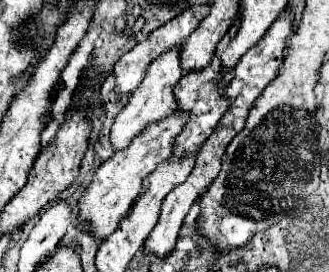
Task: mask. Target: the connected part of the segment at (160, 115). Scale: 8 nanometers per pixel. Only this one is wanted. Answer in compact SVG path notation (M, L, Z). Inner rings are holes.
M178 50L174 52L166 52L166 56L160 56L158 60L154 60L154 64L148 66L144 80L140 82L140 86L132 92L128 104L118 112L112 128L110 128L110 142L112 142L112 150L120 152L122 148L128 148L130 142L142 134L146 130L146 126L164 120L168 116L172 116L178 108L178 104L174 104L174 84L178 84L178 80L182 78L182 72L178 68Z

